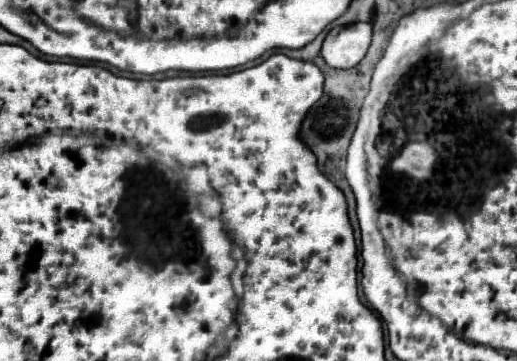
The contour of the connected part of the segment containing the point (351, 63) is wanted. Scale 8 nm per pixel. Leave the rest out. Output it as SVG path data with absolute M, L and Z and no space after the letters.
M352 23L346 27L334 27L322 45L322 57L330 67L350 69L356 67L372 41L372 25L370 23Z

